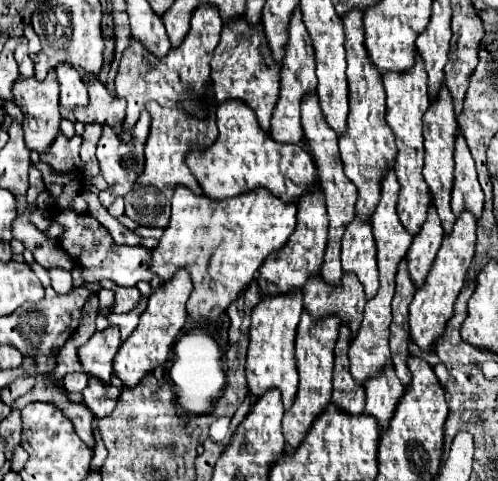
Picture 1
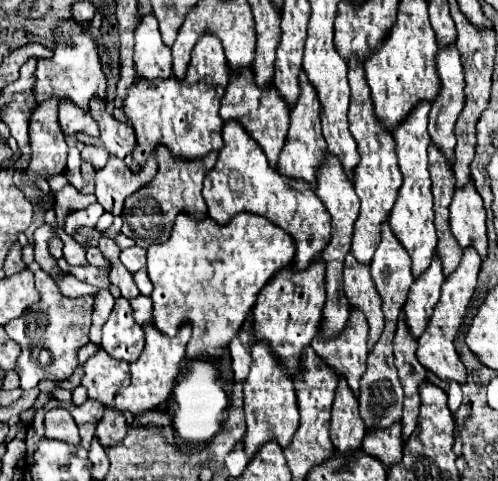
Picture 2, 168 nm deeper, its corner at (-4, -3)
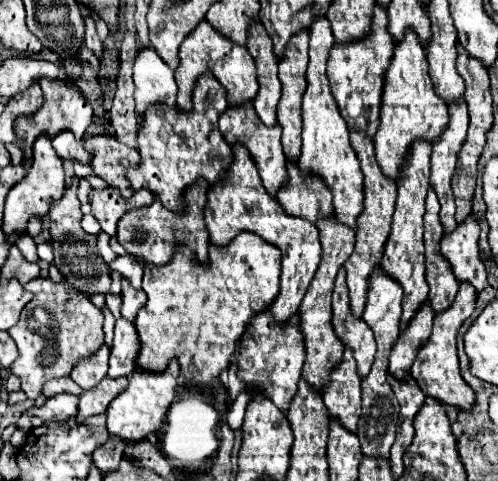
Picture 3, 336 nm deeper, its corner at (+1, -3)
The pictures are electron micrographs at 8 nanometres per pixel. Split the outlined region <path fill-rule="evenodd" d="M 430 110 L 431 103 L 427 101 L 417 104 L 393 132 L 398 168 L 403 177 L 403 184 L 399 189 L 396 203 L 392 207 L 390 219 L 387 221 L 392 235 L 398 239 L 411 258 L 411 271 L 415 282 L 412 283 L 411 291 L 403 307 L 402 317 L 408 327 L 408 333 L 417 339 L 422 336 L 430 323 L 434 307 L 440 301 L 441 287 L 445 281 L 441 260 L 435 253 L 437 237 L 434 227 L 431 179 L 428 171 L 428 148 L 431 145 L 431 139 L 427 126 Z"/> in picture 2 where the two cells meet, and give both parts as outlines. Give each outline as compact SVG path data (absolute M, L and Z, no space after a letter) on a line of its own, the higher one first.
M427 101L417 104L416 108L408 114L400 126L393 132L398 158L398 168L403 177L403 184L399 189L396 203L392 207L390 226L392 235L404 247L411 258L411 271L414 279L420 279L420 275L429 268L432 263L437 245L436 231L434 227L433 195L431 191L431 179L428 171L428 148L431 139L427 126L431 103Z
M434 254L429 268L412 283L408 299L403 307L402 317L408 333L413 338L420 338L432 318L434 307L440 301L441 287L445 281L442 273L442 263L438 255Z

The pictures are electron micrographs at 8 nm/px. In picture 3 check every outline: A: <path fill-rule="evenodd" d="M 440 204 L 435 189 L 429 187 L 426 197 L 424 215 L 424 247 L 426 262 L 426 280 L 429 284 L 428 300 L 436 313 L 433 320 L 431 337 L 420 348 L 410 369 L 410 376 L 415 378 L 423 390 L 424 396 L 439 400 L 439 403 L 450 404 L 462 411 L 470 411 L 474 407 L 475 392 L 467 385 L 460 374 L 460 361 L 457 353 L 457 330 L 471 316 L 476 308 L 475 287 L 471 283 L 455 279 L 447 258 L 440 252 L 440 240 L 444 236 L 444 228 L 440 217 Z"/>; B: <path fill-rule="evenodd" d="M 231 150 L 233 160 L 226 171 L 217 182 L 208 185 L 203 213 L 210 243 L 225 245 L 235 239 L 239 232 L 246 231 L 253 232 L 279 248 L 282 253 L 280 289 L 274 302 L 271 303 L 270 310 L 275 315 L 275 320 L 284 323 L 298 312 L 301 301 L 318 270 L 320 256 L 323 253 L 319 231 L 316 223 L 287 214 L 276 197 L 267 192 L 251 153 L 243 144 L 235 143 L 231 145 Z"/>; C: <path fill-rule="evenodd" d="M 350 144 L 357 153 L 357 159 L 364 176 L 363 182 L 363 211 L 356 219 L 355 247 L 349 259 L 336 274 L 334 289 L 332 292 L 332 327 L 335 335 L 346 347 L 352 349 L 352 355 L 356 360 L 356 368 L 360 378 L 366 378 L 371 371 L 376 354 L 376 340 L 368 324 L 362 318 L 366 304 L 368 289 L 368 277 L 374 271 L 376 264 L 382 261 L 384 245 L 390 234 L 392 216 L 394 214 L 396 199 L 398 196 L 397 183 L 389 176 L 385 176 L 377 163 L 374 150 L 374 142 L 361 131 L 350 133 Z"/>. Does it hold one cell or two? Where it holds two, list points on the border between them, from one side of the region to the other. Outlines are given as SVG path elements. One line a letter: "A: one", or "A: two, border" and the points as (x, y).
A: two, border (460, 282), (454, 298), (445, 309), (436, 313)
B: one
C: two, border (344, 267), (345, 283), (351, 310), (361, 317)

